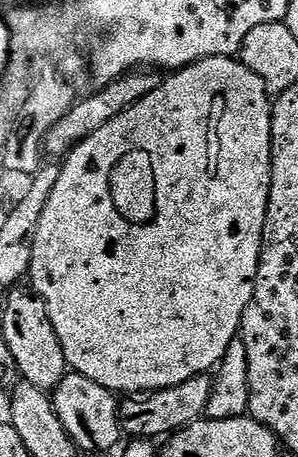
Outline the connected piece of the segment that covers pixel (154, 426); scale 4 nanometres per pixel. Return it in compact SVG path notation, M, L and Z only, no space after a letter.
M210 375L194 376L181 386L169 386L156 392L136 392L127 394L118 401L119 426L131 438L170 437L193 422L204 419L209 406L209 394L213 390L213 379Z

